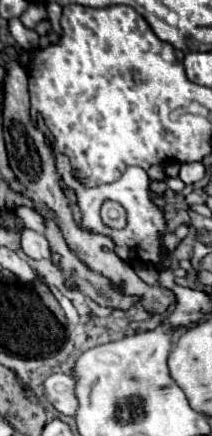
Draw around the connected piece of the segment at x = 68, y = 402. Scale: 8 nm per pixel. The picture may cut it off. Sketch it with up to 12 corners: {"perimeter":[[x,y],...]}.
{"perimeter":[[61,373],[43,381],[45,399],[61,415],[77,409],[73,379]]}

